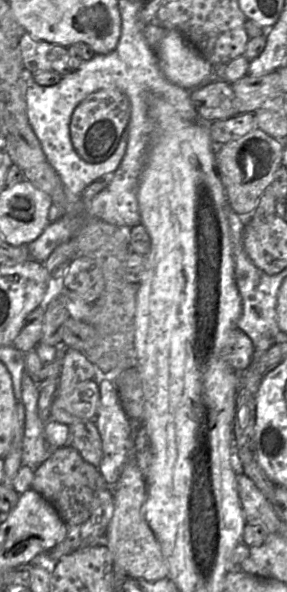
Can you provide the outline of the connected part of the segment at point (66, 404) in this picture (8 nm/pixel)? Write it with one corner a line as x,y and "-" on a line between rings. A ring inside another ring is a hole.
96,379
80,382
68,395
55,395
50,419
67,425
94,420
100,405
100,388

